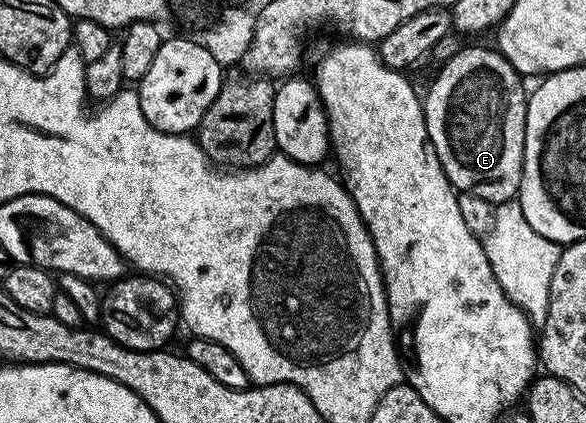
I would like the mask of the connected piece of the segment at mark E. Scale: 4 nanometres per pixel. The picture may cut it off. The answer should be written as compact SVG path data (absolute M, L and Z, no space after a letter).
M494 47L491 48L463 48L460 52L455 52L443 64L443 69L435 76L435 81L427 88L427 96L422 97L423 117L427 133L431 139L433 150L443 167L443 173L447 175L447 180L456 193L485 198L490 204L504 204L507 200L514 200L518 197L521 186L521 174L523 173L523 155L525 154L525 118L527 117L527 97L528 89L523 89L524 81L521 79L515 67L507 61L501 53Z

